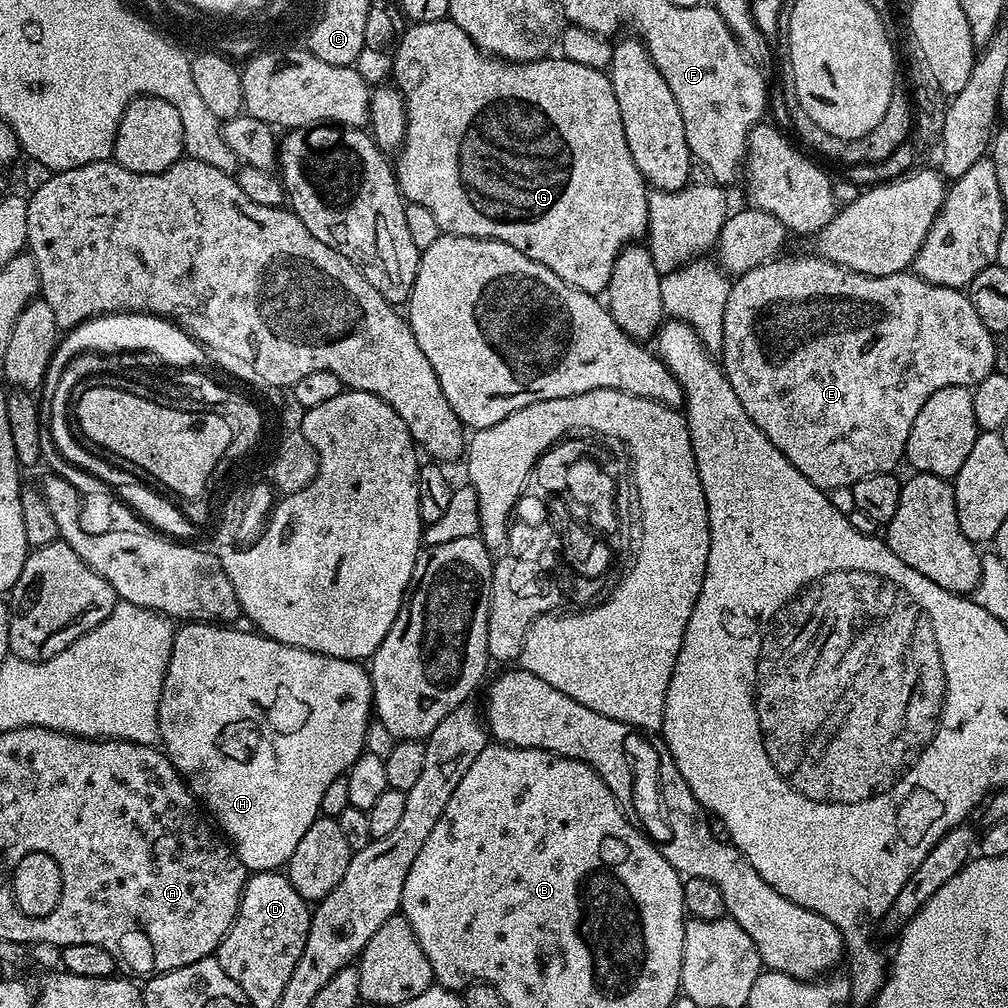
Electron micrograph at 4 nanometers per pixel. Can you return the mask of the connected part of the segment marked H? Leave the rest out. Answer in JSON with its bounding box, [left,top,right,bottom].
[158,622,374,873]

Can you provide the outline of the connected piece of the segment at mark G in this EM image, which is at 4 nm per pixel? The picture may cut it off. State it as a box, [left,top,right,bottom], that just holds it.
[391,18,650,293]

